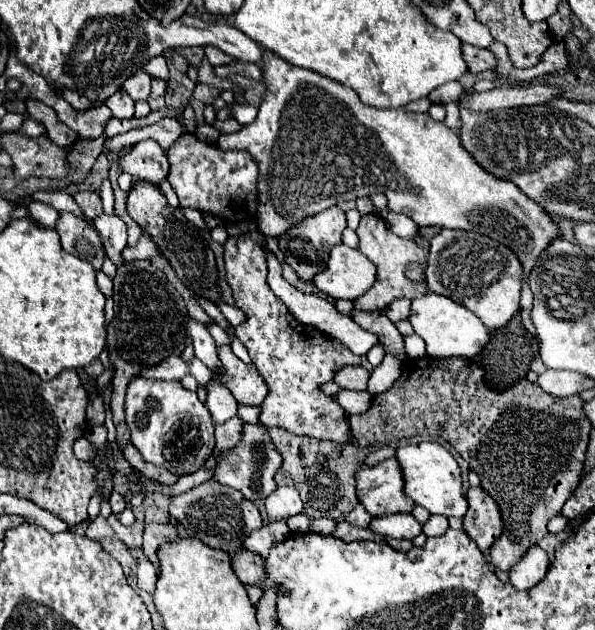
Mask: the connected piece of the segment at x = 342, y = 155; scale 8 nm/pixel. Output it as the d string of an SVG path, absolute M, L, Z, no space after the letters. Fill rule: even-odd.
M264 51L264 79L268 85L268 93L260 105L258 117L254 119L254 123L244 125L238 133L222 133L218 145L222 147L222 151L228 149L242 149L248 151L252 155L252 159L258 163L258 211L256 211L256 223L260 233L264 235L272 235L272 237L280 237L284 231L288 231L292 225L300 223L304 217L314 215L318 211L324 211L332 205L338 205L340 201L354 201L358 197L364 195L374 195L374 193L384 193L388 197L388 207L390 211L396 213L406 213L410 215L420 227L424 225L438 225L438 227L446 227L446 229L468 229L468 231L478 231L482 235L488 235L490 239L496 239L500 243L504 243L506 247L510 247L514 251L514 255L520 259L522 263L522 309L532 309L532 291L528 287L528 273L534 267L536 259L540 257L540 253L548 247L548 243L552 243L556 237L560 237L560 229L558 223L546 215L546 211L534 203L530 197L526 197L514 183L508 183L504 179L498 179L486 171L482 171L482 167L478 167L478 163L474 163L474 157L462 147L458 133L448 129L444 123L434 121L428 113L408 113L404 107L402 109L376 109L376 107L366 107L358 93L354 89L348 89L328 77L322 77L320 73L314 73L310 69L298 69L290 63L286 63L284 59L276 57L270 51Z

